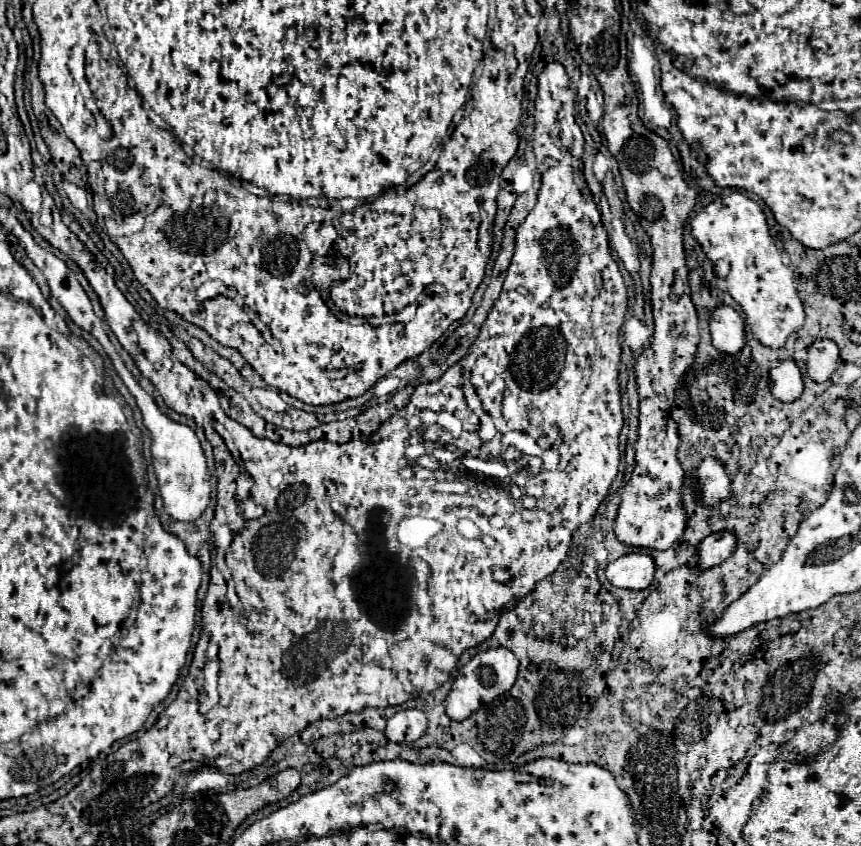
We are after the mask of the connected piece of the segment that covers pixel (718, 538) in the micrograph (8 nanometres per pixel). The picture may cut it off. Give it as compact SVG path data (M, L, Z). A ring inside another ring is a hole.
M716 532L716 534L710 534L706 536L698 548L696 548L696 568L700 570L708 570L708 568L714 568L718 566L720 562L728 560L732 550L736 546L736 538L732 532Z

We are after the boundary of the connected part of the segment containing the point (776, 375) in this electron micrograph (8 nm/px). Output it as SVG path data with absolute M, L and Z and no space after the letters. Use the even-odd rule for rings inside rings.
M780 360L776 368L770 370L770 392L782 402L794 402L804 390L802 374L794 360Z

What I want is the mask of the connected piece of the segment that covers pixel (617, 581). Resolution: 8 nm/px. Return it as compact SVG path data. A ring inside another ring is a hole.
M626 554L610 562L604 570L606 578L616 588L644 590L654 578L654 560L648 554Z

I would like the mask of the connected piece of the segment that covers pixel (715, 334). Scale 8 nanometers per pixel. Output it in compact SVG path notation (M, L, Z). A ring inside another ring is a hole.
M718 306L710 316L712 344L720 352L734 354L744 346L744 320L732 306Z

